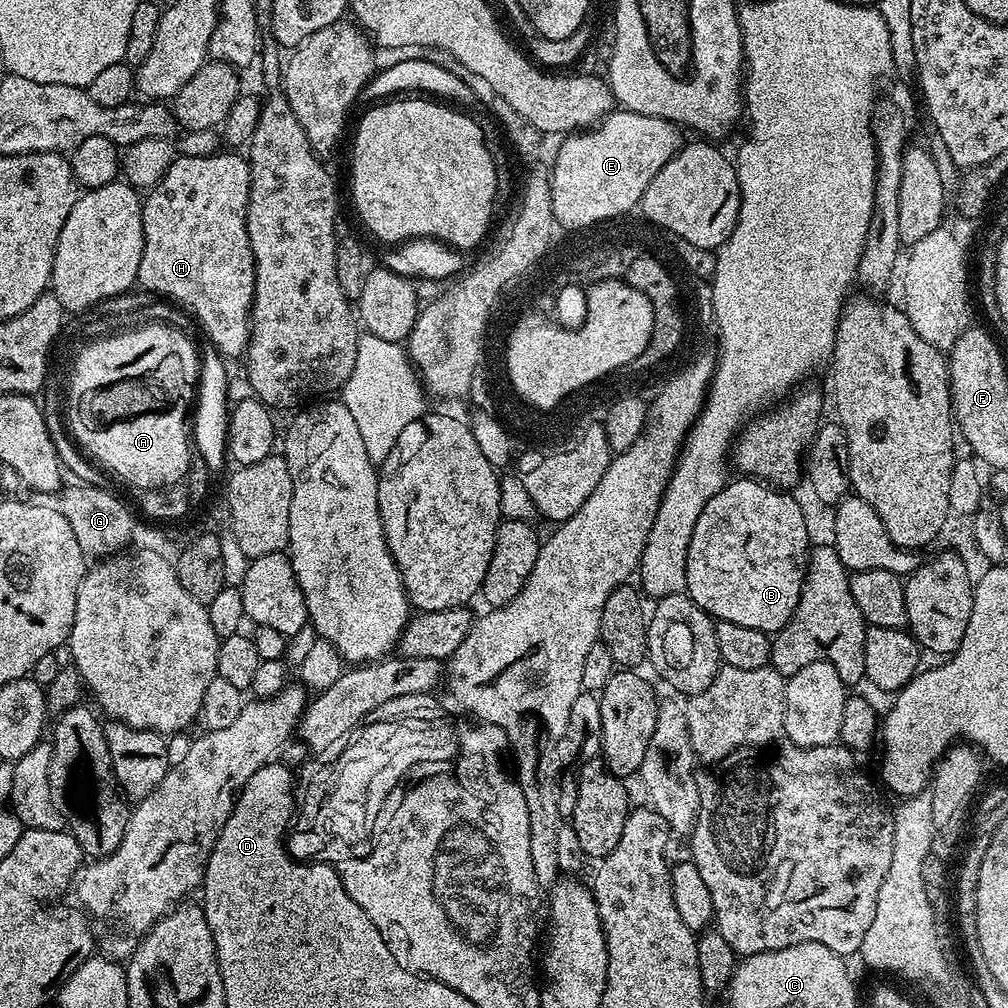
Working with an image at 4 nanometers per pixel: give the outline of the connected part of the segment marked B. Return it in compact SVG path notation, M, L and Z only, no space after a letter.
M755 478L729 479L706 506L702 506L702 514L698 514L698 522L694 522L694 534L690 534L690 546L686 550L686 582L684 591L696 603L702 611L707 612L713 620L725 620L726 622L738 622L738 626L750 626L750 630L762 630L769 634L775 634L786 626L786 622L794 614L794 610L800 601L804 574L808 563L810 543L806 532L806 524L803 522L802 510L792 494L779 488L769 486L765 481Z

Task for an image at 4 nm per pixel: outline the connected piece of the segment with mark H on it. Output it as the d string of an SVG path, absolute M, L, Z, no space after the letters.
M235 151L216 152L213 156L181 156L177 155L165 174L142 200L142 230L144 231L144 245L142 246L142 262L138 266L136 279L139 287L148 292L157 292L157 297L167 298L179 307L187 310L194 317L197 325L209 336L210 344L224 358L245 355L248 347L248 334L250 331L250 317L252 314L252 299L254 298L254 282L256 281L256 267L254 254L250 250L250 238L246 230L246 214L248 213L248 199L250 198L250 166L243 155L235 156Z

